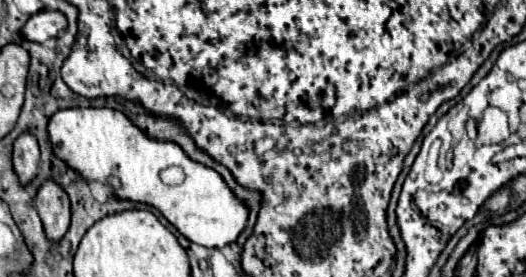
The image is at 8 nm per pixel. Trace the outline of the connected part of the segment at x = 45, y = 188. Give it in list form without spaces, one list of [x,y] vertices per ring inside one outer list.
[[[47,179],[37,191],[35,209],[39,211],[47,237],[51,241],[59,241],[69,229],[71,219],[69,195],[63,191],[63,187],[53,179]]]

